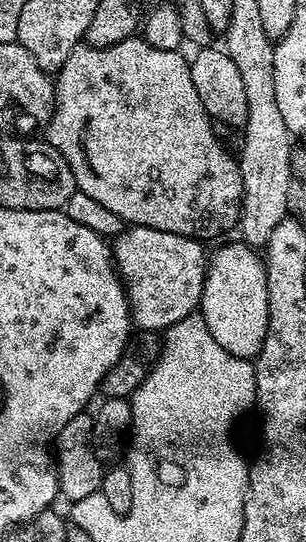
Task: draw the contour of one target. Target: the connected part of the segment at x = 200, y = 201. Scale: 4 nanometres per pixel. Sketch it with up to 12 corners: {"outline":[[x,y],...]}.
{"outline":[[75,47],[45,142],[123,224],[233,232],[187,56]]}

